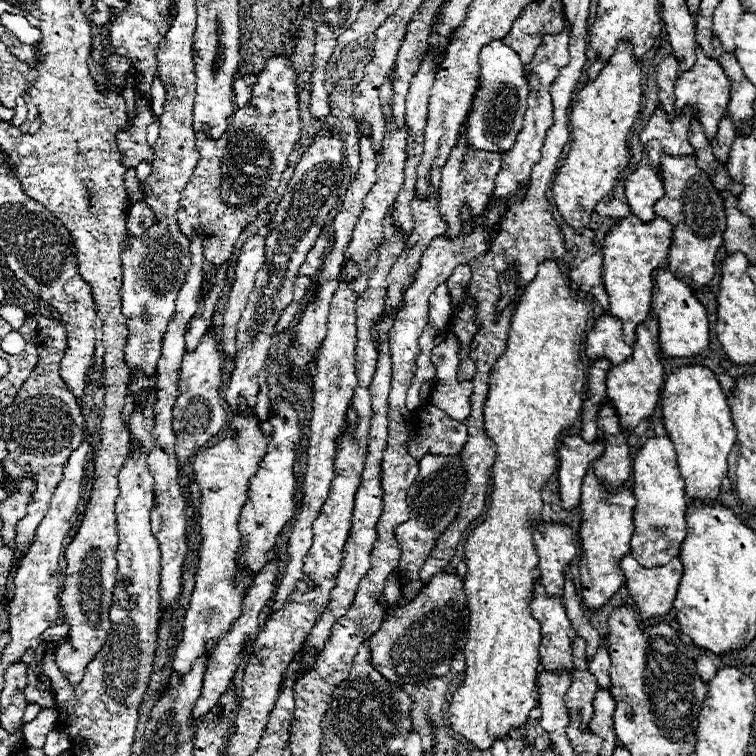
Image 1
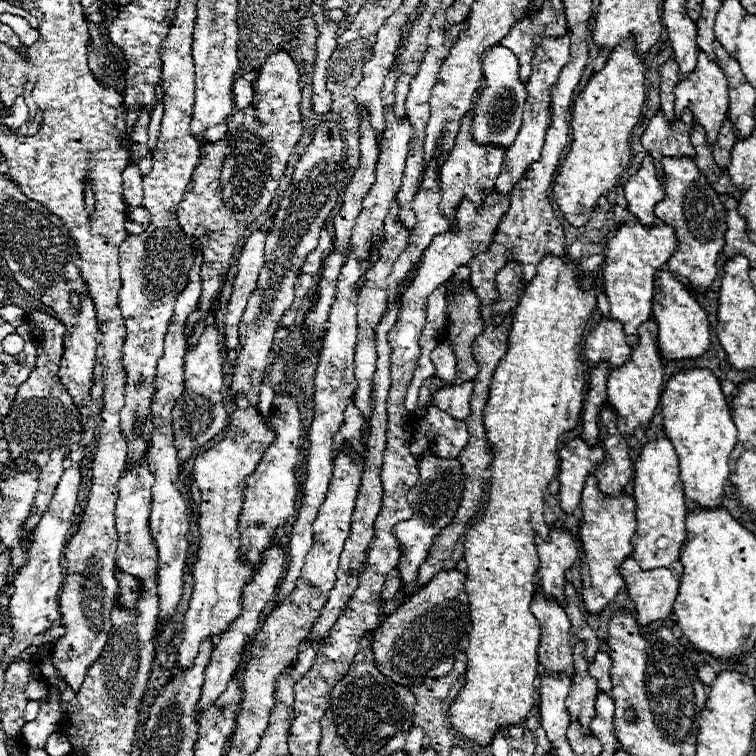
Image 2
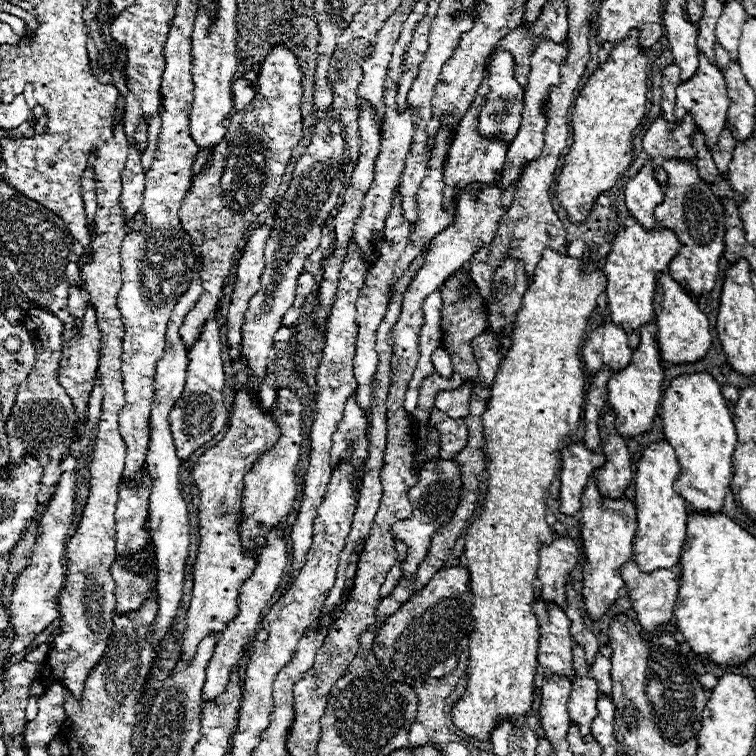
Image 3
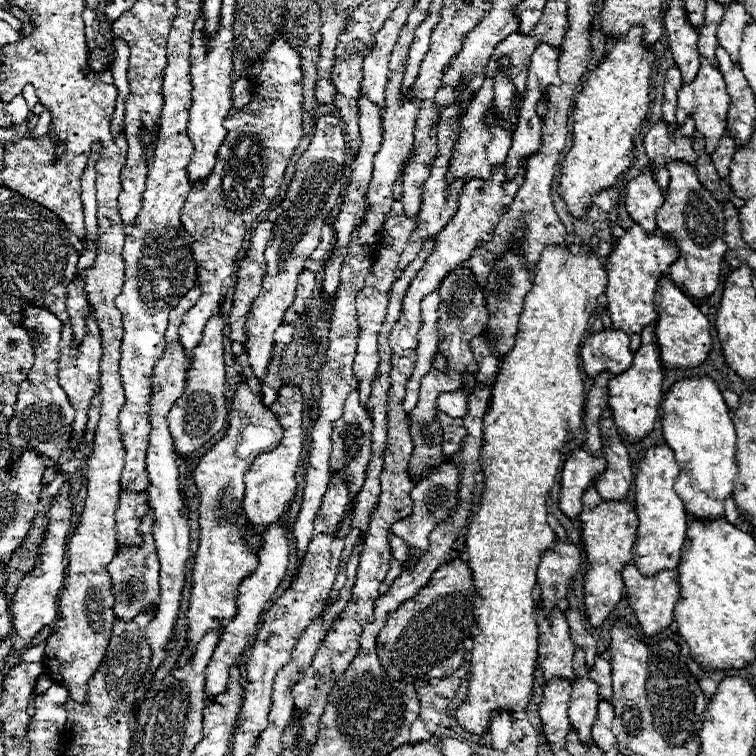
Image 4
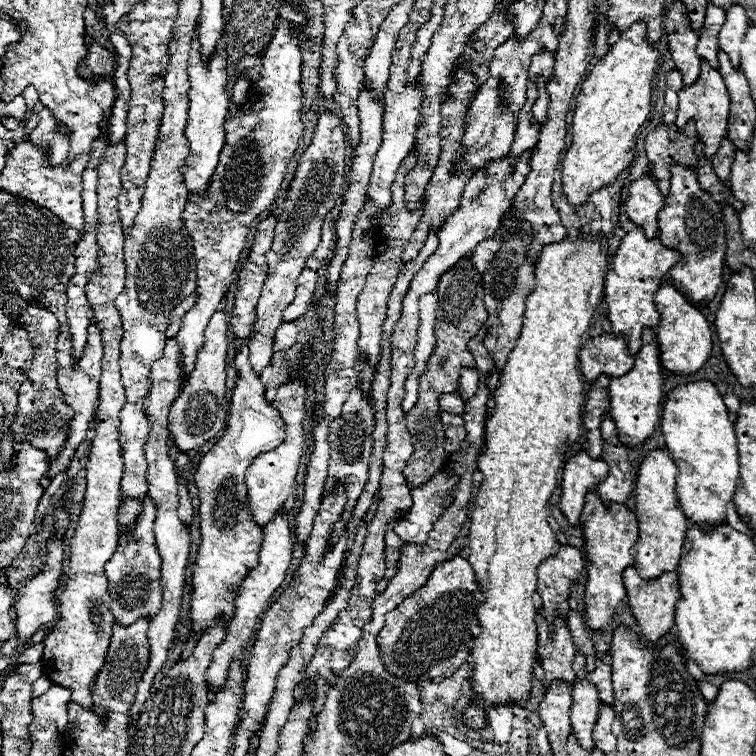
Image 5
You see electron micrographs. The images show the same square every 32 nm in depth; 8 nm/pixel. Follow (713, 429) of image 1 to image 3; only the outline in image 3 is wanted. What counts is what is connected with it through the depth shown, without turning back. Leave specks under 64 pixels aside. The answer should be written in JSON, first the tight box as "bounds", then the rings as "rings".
{"bounds":[662,374,736,512],"rings":[[[686,374],[672,380],[668,390],[662,396],[662,432],[666,442],[676,452],[676,460],[680,462],[680,478],[678,478],[678,494],[688,504],[690,512],[722,512],[724,496],[732,486],[732,454],[736,448],[736,428],[730,416],[730,408],[720,392],[720,384],[710,374]]]}

